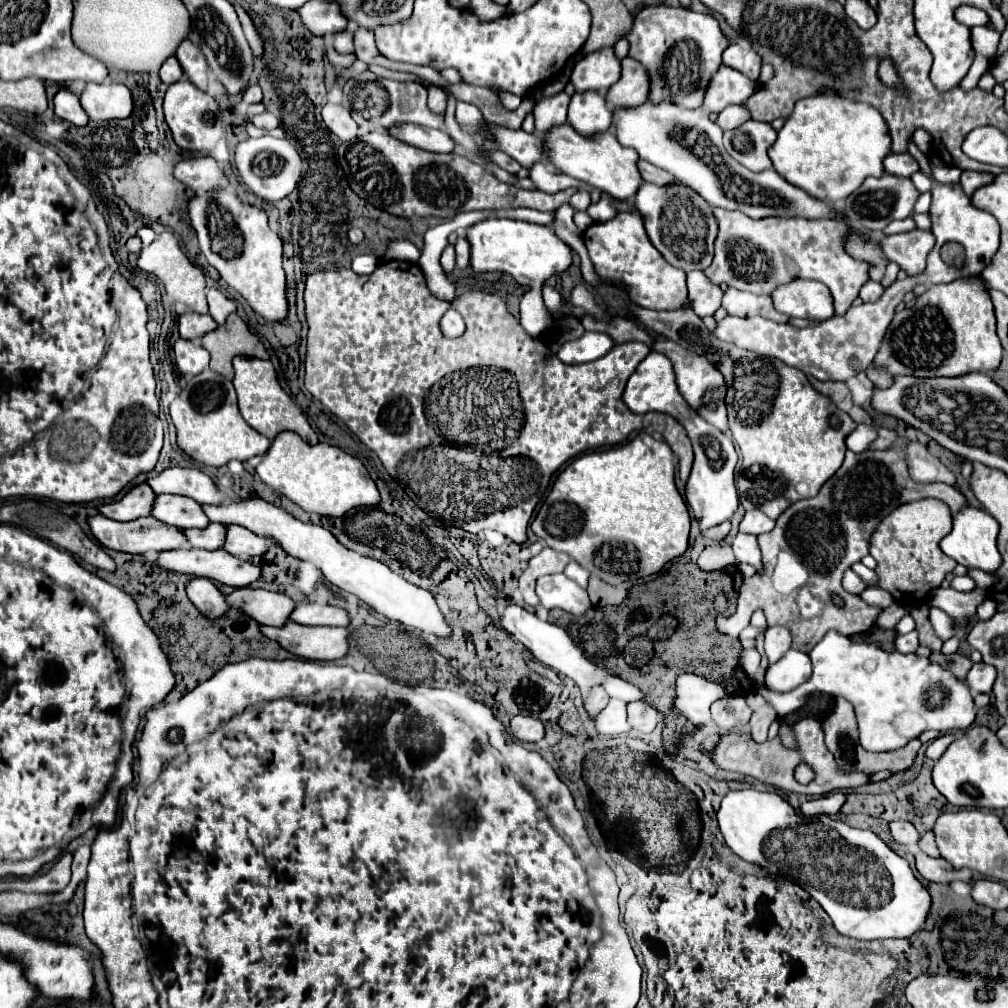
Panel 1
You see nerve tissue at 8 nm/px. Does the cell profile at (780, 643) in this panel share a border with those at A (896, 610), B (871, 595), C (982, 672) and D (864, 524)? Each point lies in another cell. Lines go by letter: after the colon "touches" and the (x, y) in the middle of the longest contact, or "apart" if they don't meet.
A: apart
B: apart
C: apart
D: touches (764, 639)

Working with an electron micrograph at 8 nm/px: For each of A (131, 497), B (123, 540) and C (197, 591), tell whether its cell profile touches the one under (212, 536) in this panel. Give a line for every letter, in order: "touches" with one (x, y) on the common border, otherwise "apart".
A: apart
B: touches (187, 538)
C: apart

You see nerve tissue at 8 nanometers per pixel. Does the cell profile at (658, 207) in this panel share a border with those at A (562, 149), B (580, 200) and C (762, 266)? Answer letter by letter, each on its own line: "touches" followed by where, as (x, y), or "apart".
A: touches (637, 189)
B: apart
C: touches (715, 239)

